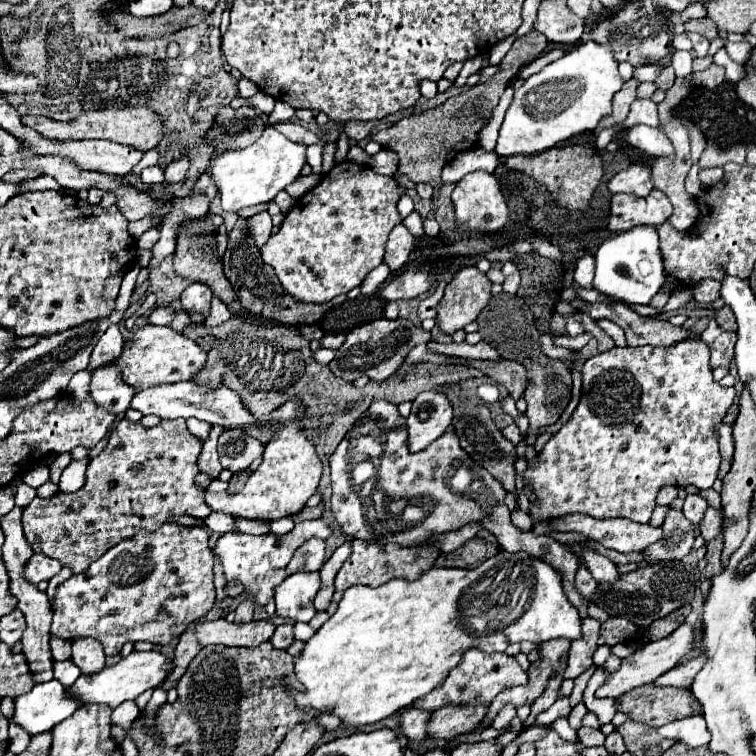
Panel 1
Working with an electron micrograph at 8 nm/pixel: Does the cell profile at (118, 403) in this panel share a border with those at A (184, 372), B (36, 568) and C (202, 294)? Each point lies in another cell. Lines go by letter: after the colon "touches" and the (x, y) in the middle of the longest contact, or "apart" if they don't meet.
A: touches (122, 376)
B: apart
C: apart

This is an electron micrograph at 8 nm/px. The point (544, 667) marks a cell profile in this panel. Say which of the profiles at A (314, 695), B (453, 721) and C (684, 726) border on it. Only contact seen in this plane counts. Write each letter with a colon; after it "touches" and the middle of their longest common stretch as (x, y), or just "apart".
A: touches (554, 639)
B: touches (483, 720)
C: apart

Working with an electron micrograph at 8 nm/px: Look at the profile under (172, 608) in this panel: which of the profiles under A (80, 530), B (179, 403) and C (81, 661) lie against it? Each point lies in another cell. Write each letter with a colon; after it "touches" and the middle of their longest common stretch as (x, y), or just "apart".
A: touches (120, 542)
B: apart
C: touches (95, 639)

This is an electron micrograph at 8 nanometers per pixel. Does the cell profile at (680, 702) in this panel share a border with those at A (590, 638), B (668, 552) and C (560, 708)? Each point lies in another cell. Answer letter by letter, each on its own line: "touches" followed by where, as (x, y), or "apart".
A: apart
B: apart
C: apart

